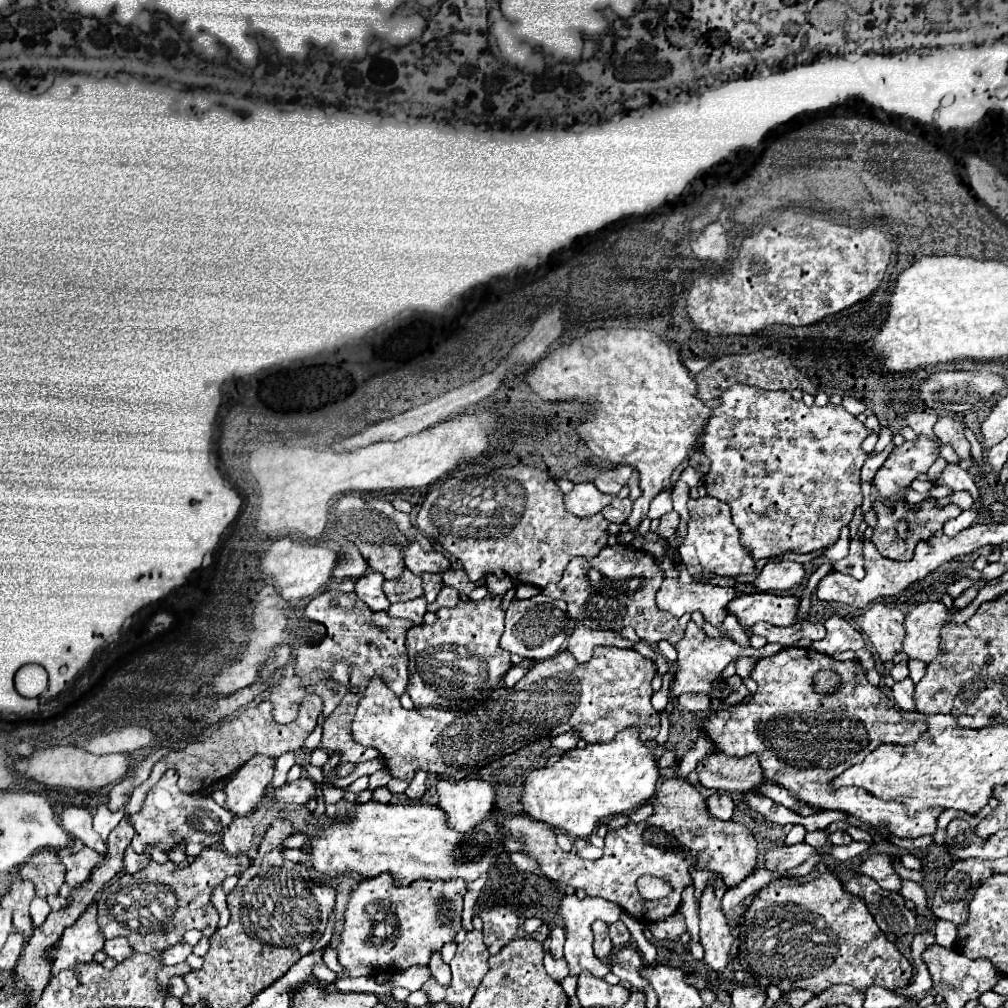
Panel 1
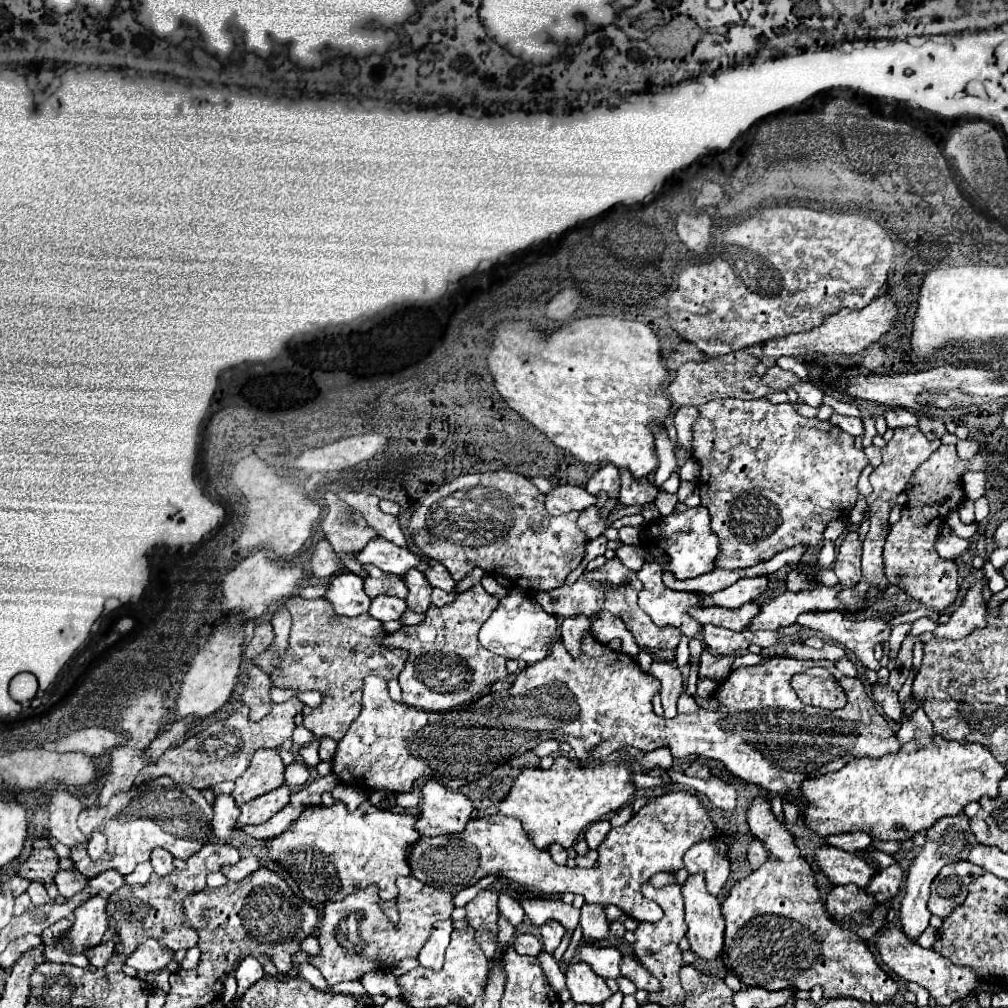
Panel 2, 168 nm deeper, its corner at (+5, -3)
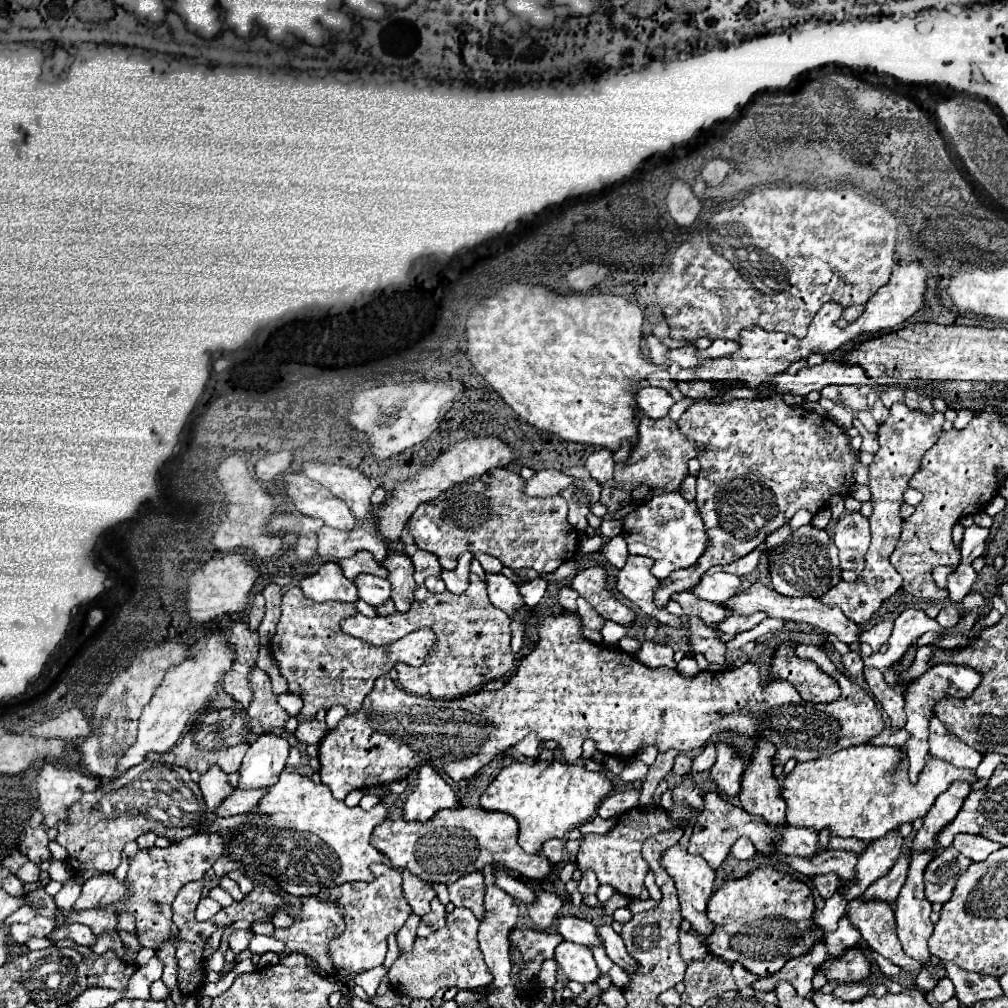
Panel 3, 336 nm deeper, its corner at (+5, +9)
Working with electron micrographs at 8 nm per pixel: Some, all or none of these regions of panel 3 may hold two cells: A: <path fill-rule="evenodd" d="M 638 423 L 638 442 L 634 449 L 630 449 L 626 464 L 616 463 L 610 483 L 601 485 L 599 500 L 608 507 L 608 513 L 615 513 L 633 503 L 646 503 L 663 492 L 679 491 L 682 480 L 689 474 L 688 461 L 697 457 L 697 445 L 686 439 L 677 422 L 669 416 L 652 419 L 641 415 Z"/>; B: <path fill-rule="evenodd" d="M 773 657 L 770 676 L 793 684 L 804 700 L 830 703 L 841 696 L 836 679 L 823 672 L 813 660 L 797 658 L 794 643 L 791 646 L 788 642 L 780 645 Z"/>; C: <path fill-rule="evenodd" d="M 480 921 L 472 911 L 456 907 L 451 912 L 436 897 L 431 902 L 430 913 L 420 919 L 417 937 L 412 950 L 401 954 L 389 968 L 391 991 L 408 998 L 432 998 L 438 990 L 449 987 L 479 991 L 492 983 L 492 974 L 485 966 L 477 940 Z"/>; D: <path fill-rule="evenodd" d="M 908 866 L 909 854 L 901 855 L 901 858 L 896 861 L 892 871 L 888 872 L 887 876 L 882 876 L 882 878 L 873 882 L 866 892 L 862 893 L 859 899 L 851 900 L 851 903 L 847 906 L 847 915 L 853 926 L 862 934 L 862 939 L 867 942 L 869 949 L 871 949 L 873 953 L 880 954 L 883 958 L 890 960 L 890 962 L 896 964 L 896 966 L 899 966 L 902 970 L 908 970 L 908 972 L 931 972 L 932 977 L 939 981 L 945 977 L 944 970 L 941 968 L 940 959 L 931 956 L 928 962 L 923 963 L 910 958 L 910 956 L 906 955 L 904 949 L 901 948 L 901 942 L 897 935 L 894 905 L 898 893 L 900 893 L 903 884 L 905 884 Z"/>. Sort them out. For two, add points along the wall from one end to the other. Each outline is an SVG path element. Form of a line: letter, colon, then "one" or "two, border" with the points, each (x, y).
A: one
B: one
C: two, border (447, 913), (445, 915), (445, 923), (441, 927), (426, 937), (417, 937)
D: two, border (859, 899), (879, 900), (890, 903), (893, 906)

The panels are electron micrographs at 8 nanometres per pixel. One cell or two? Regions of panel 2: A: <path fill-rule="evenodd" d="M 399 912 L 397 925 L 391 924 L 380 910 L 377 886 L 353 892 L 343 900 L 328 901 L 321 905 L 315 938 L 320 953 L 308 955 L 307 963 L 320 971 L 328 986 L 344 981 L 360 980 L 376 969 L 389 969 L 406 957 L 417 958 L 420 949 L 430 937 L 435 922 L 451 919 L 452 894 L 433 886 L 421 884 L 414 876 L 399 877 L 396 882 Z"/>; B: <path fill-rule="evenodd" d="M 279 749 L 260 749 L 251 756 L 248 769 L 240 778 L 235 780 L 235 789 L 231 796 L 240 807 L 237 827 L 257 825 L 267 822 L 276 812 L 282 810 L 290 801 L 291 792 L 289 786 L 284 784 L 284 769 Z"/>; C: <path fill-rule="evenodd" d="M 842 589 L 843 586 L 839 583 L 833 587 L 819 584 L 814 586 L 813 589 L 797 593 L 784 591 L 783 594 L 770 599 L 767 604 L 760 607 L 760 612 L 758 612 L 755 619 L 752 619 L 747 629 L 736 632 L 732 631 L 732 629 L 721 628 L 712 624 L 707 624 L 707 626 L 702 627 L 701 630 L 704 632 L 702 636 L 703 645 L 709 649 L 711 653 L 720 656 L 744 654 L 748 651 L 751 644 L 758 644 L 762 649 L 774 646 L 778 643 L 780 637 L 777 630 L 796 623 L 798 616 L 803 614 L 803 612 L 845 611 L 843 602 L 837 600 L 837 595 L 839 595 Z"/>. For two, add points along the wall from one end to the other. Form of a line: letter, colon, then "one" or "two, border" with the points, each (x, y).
A: one
B: two, border (283, 784), (260, 795), (238, 806)
C: two, border (747, 629), (762, 630), (776, 631)

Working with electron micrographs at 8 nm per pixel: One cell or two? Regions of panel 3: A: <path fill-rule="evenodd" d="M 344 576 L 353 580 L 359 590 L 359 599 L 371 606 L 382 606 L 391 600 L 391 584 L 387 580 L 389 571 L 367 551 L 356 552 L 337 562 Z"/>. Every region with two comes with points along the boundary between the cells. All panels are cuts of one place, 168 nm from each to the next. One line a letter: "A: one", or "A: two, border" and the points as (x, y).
A: two, border (386, 578), (371, 573), (360, 573), (352, 579)

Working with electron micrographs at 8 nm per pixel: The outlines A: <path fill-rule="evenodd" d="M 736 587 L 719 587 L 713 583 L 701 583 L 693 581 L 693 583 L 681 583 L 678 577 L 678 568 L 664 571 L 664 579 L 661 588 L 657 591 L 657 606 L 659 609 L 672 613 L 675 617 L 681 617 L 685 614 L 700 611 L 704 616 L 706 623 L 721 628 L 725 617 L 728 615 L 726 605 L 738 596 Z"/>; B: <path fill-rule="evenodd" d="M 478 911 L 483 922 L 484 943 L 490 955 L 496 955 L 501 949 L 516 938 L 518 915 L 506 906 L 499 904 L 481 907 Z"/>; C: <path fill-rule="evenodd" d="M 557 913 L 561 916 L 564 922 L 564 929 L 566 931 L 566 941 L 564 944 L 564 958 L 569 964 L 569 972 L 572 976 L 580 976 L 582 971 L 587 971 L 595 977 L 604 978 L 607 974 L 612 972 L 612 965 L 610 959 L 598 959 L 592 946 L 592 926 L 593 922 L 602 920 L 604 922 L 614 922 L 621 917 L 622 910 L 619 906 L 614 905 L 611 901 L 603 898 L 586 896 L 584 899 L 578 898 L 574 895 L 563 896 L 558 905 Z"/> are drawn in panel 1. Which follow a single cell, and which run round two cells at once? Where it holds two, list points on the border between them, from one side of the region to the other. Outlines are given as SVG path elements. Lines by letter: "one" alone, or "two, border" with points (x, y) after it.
A: one
B: one
C: one

